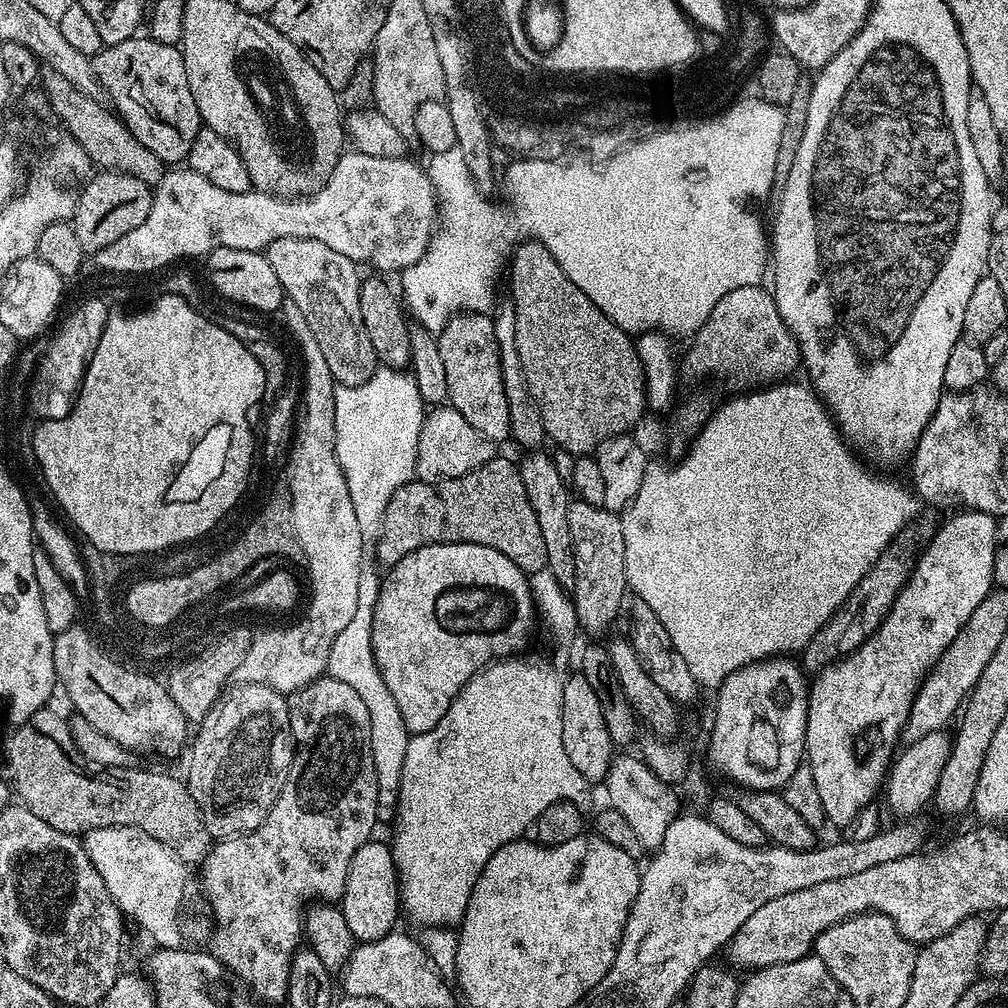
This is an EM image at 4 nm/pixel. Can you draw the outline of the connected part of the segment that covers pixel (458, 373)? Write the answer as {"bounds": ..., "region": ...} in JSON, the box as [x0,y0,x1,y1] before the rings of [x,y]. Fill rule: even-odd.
{"bounds":[438,311,510,442],"region":[[[466,311],[452,316],[438,333],[438,350],[442,354],[442,363],[446,370],[447,403],[458,409],[462,418],[466,418],[466,422],[470,422],[470,426],[474,426],[478,434],[493,442],[501,442],[500,440],[504,439],[507,441],[510,436],[510,410],[502,386],[500,355],[494,338],[492,316],[482,312]]]}

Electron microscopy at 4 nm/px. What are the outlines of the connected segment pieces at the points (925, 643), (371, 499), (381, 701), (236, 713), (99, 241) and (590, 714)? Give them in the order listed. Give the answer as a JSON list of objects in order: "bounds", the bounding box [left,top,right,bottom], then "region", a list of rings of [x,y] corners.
[{"bounds":[804,510,997,825],"region":[[[971,510],[957,512],[960,513],[957,516],[950,517],[944,525],[941,523],[937,527],[936,535],[923,545],[924,553],[921,554],[920,561],[917,564],[915,561],[908,580],[904,583],[904,588],[896,596],[896,600],[892,603],[892,609],[884,615],[884,620],[881,621],[876,633],[862,646],[858,646],[858,650],[854,650],[850,655],[842,657],[838,662],[834,662],[830,666],[823,668],[822,671],[815,673],[814,679],[811,681],[808,690],[808,717],[806,718],[804,751],[806,753],[806,763],[814,770],[814,783],[818,786],[818,795],[822,798],[822,810],[829,825],[850,823],[875,796],[877,799],[878,793],[881,791],[890,771],[894,753],[897,751],[896,744],[898,745],[900,740],[900,731],[904,729],[904,724],[908,721],[910,706],[914,702],[916,691],[924,683],[924,677],[928,675],[928,671],[935,666],[936,659],[948,649],[950,642],[954,642],[954,638],[958,638],[958,634],[968,623],[970,614],[978,608],[980,603],[988,596],[988,593],[993,591],[994,581],[992,575],[994,574],[994,558],[996,557],[997,517],[991,516],[989,512],[973,512]]]},{"bounds":[334,367,426,518],"region":[[[381,367],[365,384],[353,388],[343,386],[336,389],[334,402],[334,422],[336,423],[336,457],[350,492],[350,502],[362,518],[379,517],[386,510],[394,490],[404,484],[413,483],[416,476],[416,455],[418,438],[424,425],[426,405],[423,400],[414,398],[411,391],[400,388],[404,380],[399,371]]]},{"bounds":[327,602,410,821],"region":[[[361,602],[358,610],[354,610],[354,618],[350,618],[350,626],[346,626],[346,630],[342,630],[338,638],[334,638],[334,646],[330,646],[327,675],[338,678],[338,682],[346,682],[346,686],[351,686],[366,705],[366,714],[370,714],[370,750],[374,754],[374,774],[378,778],[376,814],[381,821],[391,821],[400,798],[402,762],[406,760],[406,746],[410,734],[374,662],[371,603]]]},{"bounds":[186,683,294,838],"region":[[[233,683],[209,710],[206,718],[199,721],[197,728],[200,729],[197,732],[195,729],[187,753],[186,783],[206,830],[213,838],[231,838],[252,832],[264,821],[270,806],[274,806],[292,765],[294,741],[285,693],[275,692],[265,684]]]},{"bounds":[71,170,153,254],"region":[[[100,170],[95,173],[79,189],[76,197],[76,212],[71,223],[78,234],[78,242],[82,242],[85,253],[94,254],[122,238],[122,234],[130,234],[142,222],[146,222],[146,214],[150,214],[153,189],[146,182],[134,178],[130,174]]]},{"bounds":[562,674,614,782],"region":[[[573,674],[564,680],[562,690],[562,746],[566,746],[566,755],[570,757],[574,770],[582,774],[589,782],[602,782],[614,759],[614,745],[610,733],[606,730],[606,718],[602,718],[602,706],[598,706],[598,698],[590,682],[579,674]]]}]

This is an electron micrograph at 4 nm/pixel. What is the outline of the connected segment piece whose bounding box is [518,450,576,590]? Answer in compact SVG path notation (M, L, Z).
M532 450L527 453L518 467L522 474L522 486L526 486L526 498L530 498L530 506L534 509L534 518L538 518L538 526L542 529L542 539L546 546L546 562L550 574L558 578L561 589L571 590L576 581L574 570L574 538L570 538L570 522L566 522L570 503L570 488L554 467L552 456L544 450Z

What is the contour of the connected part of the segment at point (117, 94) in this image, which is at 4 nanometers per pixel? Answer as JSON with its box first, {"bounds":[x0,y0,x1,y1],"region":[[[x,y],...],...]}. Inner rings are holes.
{"bounds":[91,34,202,165],"region":[[[137,34],[129,40],[123,40],[121,44],[109,44],[101,48],[91,57],[91,61],[94,74],[104,87],[104,96],[112,99],[111,107],[124,121],[130,134],[134,134],[134,138],[138,138],[138,142],[142,142],[146,150],[154,150],[154,154],[164,165],[183,165],[190,154],[190,146],[194,144],[194,138],[202,127],[194,94],[190,94],[183,51],[175,44],[163,44],[147,34]]]}

